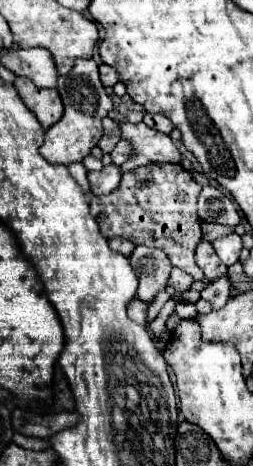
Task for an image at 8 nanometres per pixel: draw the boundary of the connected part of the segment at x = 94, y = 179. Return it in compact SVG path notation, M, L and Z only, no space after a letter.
M107 165L101 171L89 171L87 179L93 195L109 195L117 189L121 181L121 171L117 165Z

